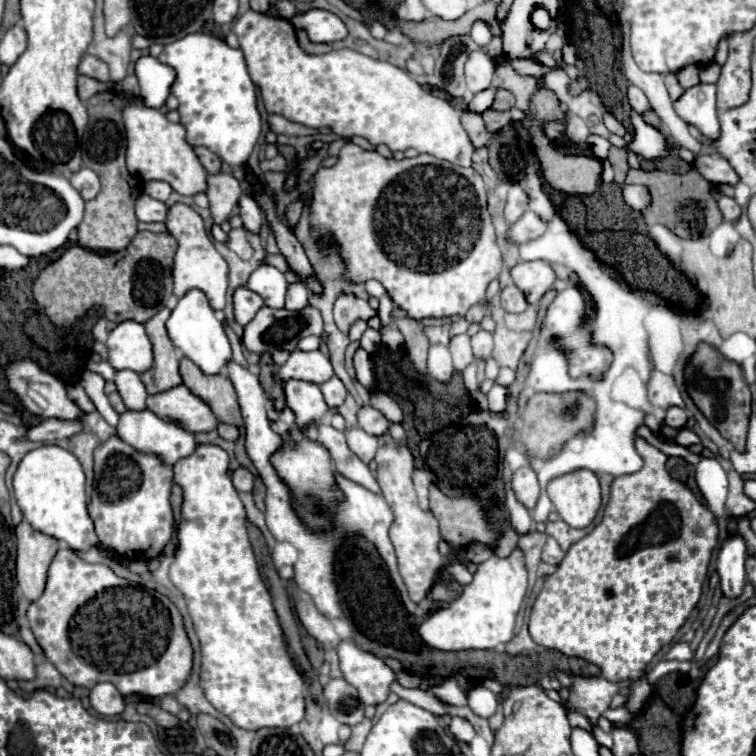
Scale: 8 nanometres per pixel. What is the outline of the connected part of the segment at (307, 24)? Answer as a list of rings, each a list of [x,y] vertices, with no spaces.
[[[320,8],[296,12],[290,18],[290,22],[294,24],[296,30],[304,30],[312,42],[330,44],[336,40],[344,40],[348,36],[348,28],[344,26],[344,22],[336,14]]]

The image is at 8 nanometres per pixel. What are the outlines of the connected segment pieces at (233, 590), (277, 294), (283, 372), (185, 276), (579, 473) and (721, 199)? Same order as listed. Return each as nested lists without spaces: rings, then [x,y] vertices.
[[[198,444],[188,458],[176,462],[174,480],[184,490],[184,504],[170,580],[182,590],[200,638],[200,686],[212,706],[244,730],[290,728],[304,718],[306,684],[288,656],[228,466],[228,452],[214,444]]]
[[[270,264],[258,266],[250,274],[246,288],[250,288],[256,294],[260,294],[260,298],[264,300],[266,306],[270,306],[270,308],[284,308],[284,296],[286,296],[288,280],[274,266],[270,266]]]
[[[296,350],[290,354],[288,362],[280,368],[280,378],[296,378],[296,380],[306,380],[314,384],[322,384],[334,376],[330,358],[322,354],[320,350],[314,352],[302,352]]]
[[[178,202],[168,208],[166,226],[168,226],[168,232],[178,240],[178,250],[176,250],[174,268],[172,268],[174,294],[180,298],[188,290],[198,288],[206,294],[206,298],[210,300],[210,306],[214,310],[222,310],[224,302],[226,302],[226,288],[228,288],[228,264],[224,260],[224,256],[214,248],[212,238],[208,236],[206,228],[204,228],[204,220],[200,218],[200,214],[194,208]]]
[[[574,470],[572,474],[552,478],[548,484],[548,496],[556,506],[560,518],[572,528],[586,528],[600,510],[600,484],[596,474],[590,470]]]
[[[720,194],[718,196],[718,206],[720,206],[722,214],[724,214],[724,220],[738,220],[742,208],[740,208],[740,204],[734,198]]]

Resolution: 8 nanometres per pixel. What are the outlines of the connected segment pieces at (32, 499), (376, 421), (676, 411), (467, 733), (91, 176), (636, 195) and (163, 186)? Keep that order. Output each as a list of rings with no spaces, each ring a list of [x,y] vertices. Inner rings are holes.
[[[44,444],[30,450],[16,468],[14,496],[24,520],[28,520],[42,534],[66,542],[72,550],[88,550],[98,544],[94,524],[86,510],[88,498],[84,490],[84,470],[72,452],[56,444]]]
[[[362,406],[358,412],[358,420],[360,420],[360,428],[372,436],[382,436],[390,430],[390,422],[384,414],[380,414],[376,408],[372,406]]]
[[[670,406],[670,408],[666,410],[664,424],[666,424],[666,426],[672,426],[672,428],[684,428],[684,424],[686,424],[686,412],[684,412],[684,408]]]
[[[452,718],[450,722],[450,732],[454,734],[454,738],[458,742],[470,742],[476,736],[476,730],[472,728],[472,724],[464,718]]]
[[[82,168],[80,172],[72,174],[72,176],[70,176],[70,182],[72,182],[72,186],[80,192],[80,196],[82,196],[84,200],[92,200],[92,198],[100,192],[100,178],[98,178],[98,174],[96,174],[94,170],[90,170],[90,168]]]
[[[628,184],[628,186],[624,186],[624,202],[638,212],[646,212],[648,206],[652,204],[652,196],[648,194],[646,186]]]
[[[148,180],[144,184],[144,192],[156,200],[166,202],[168,196],[172,194],[172,186],[168,186],[168,182],[162,182],[162,180]]]

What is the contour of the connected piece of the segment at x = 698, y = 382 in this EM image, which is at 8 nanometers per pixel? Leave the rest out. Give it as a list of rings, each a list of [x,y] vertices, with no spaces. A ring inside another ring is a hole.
[[[700,344],[686,366],[686,386],[688,394],[692,396],[694,404],[702,410],[702,414],[720,430],[724,438],[728,438],[736,446],[736,450],[744,452],[752,412],[752,396],[740,368],[734,362],[726,360],[712,346]]]

